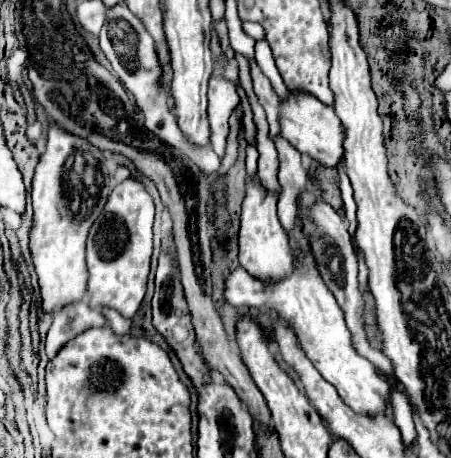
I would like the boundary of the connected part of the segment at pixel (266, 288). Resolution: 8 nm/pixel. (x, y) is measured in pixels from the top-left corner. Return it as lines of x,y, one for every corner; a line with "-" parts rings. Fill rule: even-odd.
300,221
290,235
290,245
296,263
296,271
290,277
270,285
252,277
246,269
234,269
224,281
224,301
232,307
266,307
270,313
278,313
282,319
294,325
304,353
320,371
320,375
336,387
346,405
350,405
358,413
384,413
384,403
388,399
390,387
376,375
376,367
368,359
360,357
356,349
352,349
344,313
314,267
308,237
302,233
-
296,243
304,247
304,261
300,261
296,253

